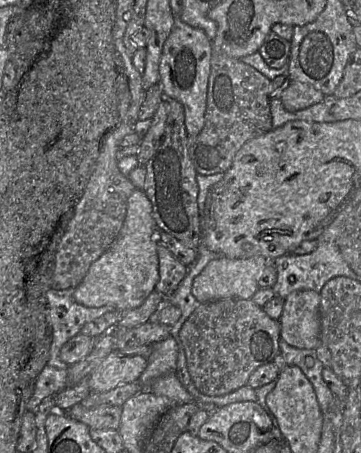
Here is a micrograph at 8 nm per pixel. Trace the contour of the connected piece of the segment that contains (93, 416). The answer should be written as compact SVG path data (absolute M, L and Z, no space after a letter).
M78 403L65 413L71 419L87 425L90 429L118 430L122 406L102 405L93 409L87 409Z

